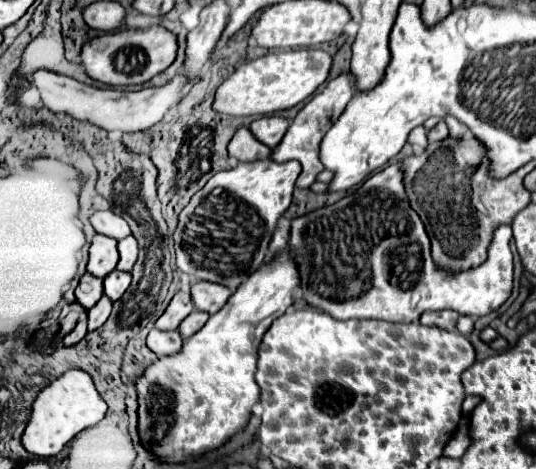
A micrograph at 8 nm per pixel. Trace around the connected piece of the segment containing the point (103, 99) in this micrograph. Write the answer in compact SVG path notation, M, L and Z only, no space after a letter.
M39 70L33 74L33 84L39 88L41 102L55 114L67 114L75 120L89 122L103 130L121 130L121 132L143 132L145 128L155 126L165 112L181 100L181 74L177 74L169 84L159 88L143 90L117 90L117 88L97 88L83 82L77 82L69 76L55 72Z

